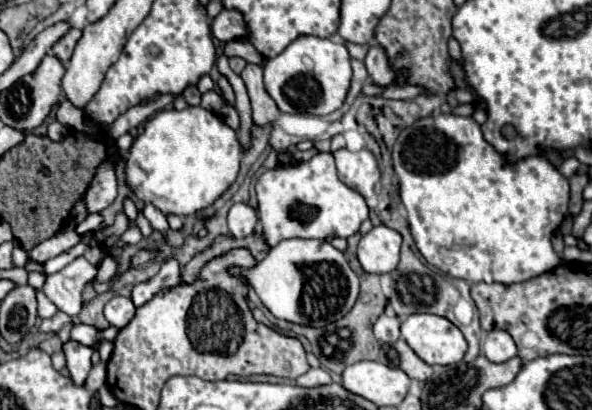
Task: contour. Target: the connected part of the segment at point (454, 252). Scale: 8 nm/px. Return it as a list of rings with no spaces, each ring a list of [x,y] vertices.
[[[437,113],[437,115],[417,119],[411,127],[405,127],[399,133],[399,137],[393,145],[393,167],[395,167],[395,173],[399,175],[399,195],[401,195],[405,209],[407,209],[409,231],[413,235],[413,241],[415,241],[419,253],[433,267],[441,269],[443,273],[447,273],[451,277],[463,279],[467,283],[479,283],[479,281],[483,281],[483,283],[519,283],[519,281],[527,281],[531,277],[537,277],[537,275],[547,273],[547,271],[557,267],[559,255],[551,247],[551,237],[557,231],[557,227],[561,225],[563,217],[567,215],[569,183],[567,183],[567,177],[561,175],[545,157],[531,155],[527,159],[517,161],[515,165],[509,165],[507,157],[503,153],[495,151],[495,147],[491,147],[491,143],[487,143],[483,139],[481,125],[473,117],[461,117],[461,115],[453,115],[453,113]]]

